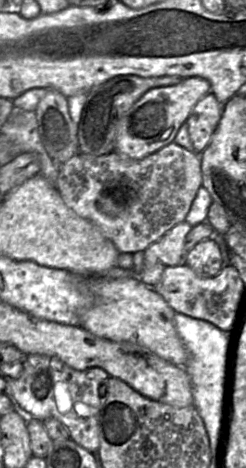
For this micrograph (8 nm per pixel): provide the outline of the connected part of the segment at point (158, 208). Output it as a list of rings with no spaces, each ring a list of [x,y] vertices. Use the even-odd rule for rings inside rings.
[[[122,75],[93,87],[86,95],[78,124],[78,154],[58,171],[55,187],[64,203],[78,216],[94,224],[113,242],[119,253],[144,252],[167,231],[184,221],[202,185],[200,155],[174,142],[140,159],[115,151],[117,124],[133,104],[150,89],[175,85],[182,80],[178,76]],[[115,188],[129,190],[131,200],[122,214],[111,217],[98,210],[97,200],[104,191]]]

